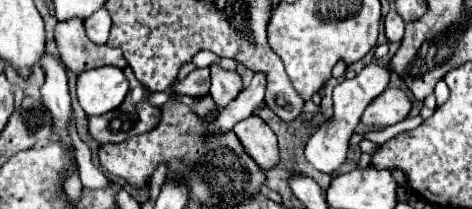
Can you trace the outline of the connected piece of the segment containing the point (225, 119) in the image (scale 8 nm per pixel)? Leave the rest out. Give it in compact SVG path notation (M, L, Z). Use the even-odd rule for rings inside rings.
M255 72L251 86L247 86L209 126L209 132L227 132L231 130L239 120L251 116L255 108L263 102L267 90L267 76L263 72Z

